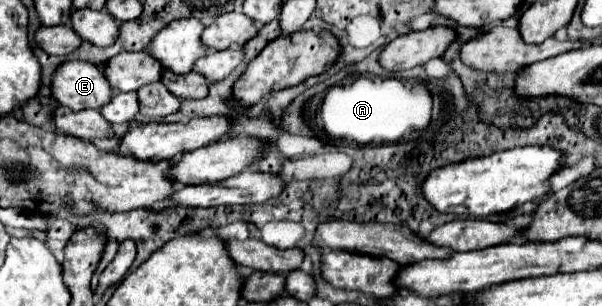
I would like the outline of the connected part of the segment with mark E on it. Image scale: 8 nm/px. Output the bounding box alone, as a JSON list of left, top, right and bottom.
[51,61,113,111]

